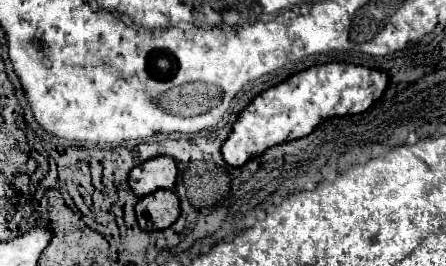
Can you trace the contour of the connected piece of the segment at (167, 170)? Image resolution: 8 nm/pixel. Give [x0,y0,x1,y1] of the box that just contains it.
[128,156,176,198]

